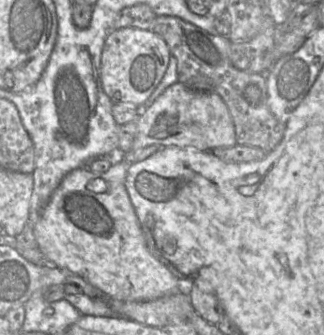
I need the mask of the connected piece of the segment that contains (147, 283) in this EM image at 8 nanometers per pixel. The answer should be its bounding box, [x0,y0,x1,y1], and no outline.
[34,149,182,301]

